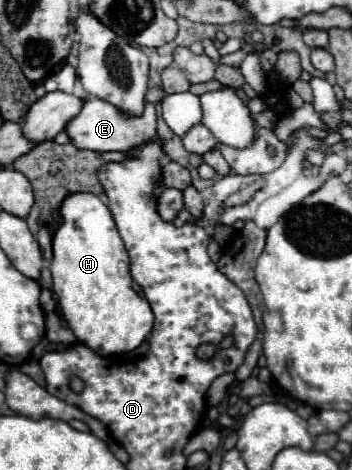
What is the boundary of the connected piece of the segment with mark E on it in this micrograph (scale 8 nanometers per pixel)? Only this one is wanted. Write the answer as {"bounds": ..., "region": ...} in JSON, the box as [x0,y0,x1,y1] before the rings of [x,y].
{"bounds":[65,98,157,152],"region":[[[85,98],[81,112],[71,118],[65,126],[67,136],[79,150],[93,150],[93,152],[129,152],[137,148],[139,144],[145,144],[147,140],[153,140],[157,136],[157,124],[155,124],[155,104],[147,102],[145,112],[141,116],[127,116],[125,112],[119,112],[119,108],[107,104],[99,98]]]}

